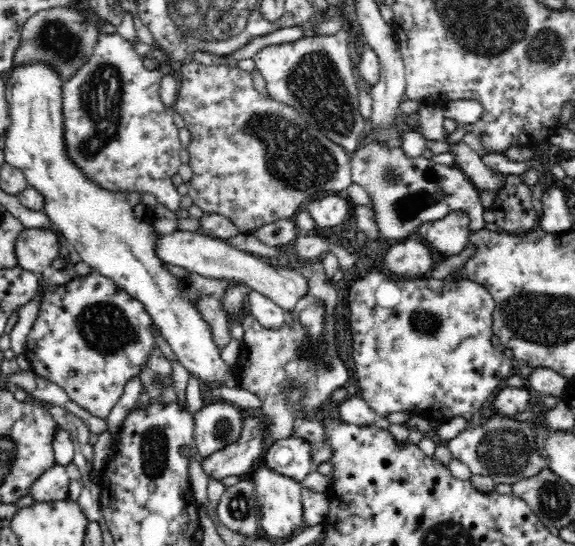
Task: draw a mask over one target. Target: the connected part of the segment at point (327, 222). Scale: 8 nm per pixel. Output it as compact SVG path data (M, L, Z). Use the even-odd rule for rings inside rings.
M344 194L327 195L306 207L319 232L342 224L351 214L351 203Z

